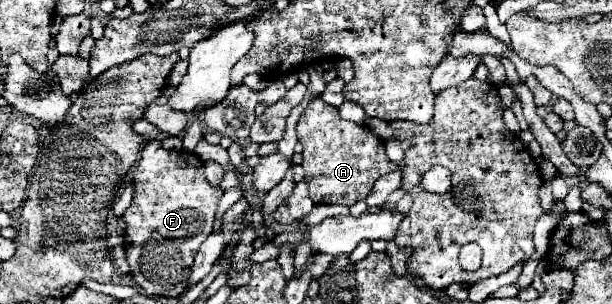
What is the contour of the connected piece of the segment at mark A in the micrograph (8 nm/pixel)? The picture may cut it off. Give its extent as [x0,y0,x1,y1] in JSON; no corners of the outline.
[298,99,396,205]

